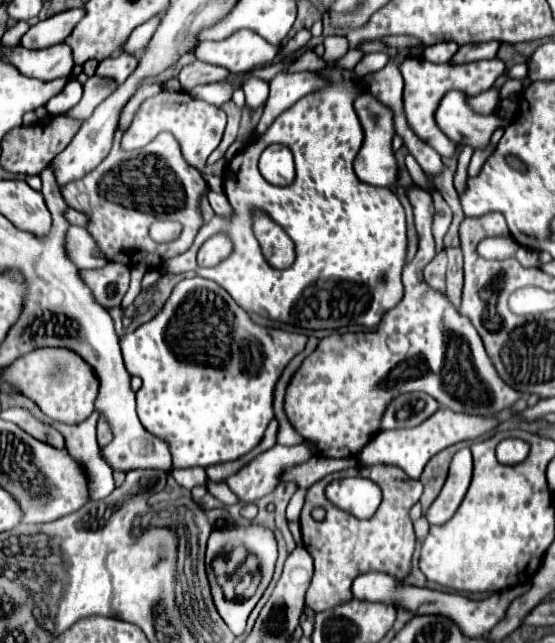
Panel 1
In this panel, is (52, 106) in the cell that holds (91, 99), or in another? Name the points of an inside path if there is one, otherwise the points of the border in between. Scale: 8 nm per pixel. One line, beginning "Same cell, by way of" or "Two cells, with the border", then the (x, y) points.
Two cells, with the border (66, 114), (67, 111), (70, 111), (73, 107), (75, 107), (75, 105), (78, 105), (79, 101), (82, 99), (82, 86)

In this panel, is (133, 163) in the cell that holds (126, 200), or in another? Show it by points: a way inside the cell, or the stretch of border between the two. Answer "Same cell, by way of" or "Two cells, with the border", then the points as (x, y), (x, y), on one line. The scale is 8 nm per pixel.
Same cell, by way of (127, 180)

